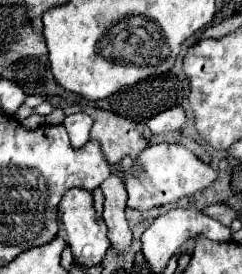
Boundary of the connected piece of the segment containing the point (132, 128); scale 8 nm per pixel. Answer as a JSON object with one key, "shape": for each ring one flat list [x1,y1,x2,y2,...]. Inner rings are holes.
{"shape":[[80,105,64,109,66,115,76,113,76,111,84,111,92,117,94,125,90,131,90,139,100,143,102,153,110,165,118,165,122,155,136,157,142,149,146,149,148,139,152,135,148,125,124,119,124,117,104,111,104,109,80,107]]}

